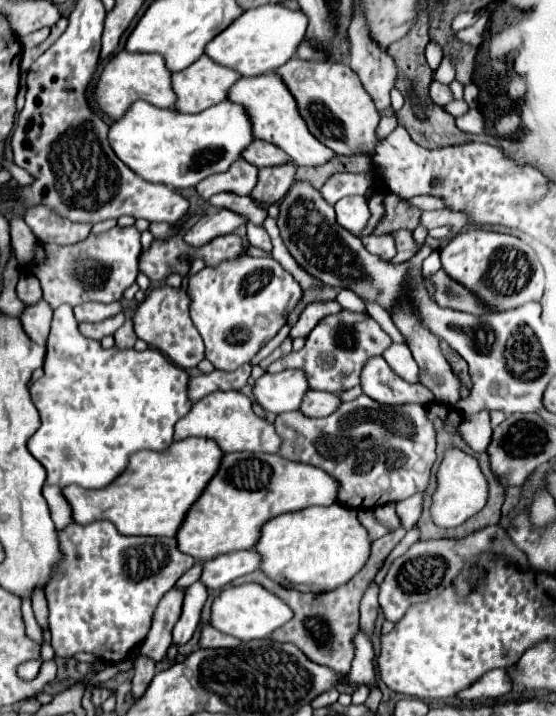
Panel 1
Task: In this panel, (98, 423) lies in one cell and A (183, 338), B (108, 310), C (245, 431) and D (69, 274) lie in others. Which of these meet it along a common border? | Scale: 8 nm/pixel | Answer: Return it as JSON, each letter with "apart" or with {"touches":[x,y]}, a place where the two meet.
{"A":{"touches":[168,357]},"B":{"touches":[74,316]},"C":{"touches":[178,420]},"D":{"touches":[62,304]}}

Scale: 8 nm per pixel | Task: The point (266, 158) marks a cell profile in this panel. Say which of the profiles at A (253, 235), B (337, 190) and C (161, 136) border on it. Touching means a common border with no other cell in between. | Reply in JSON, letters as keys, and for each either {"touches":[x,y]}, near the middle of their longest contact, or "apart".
{"A":"apart","B":"apart","C":{"touches":[245,147]}}

